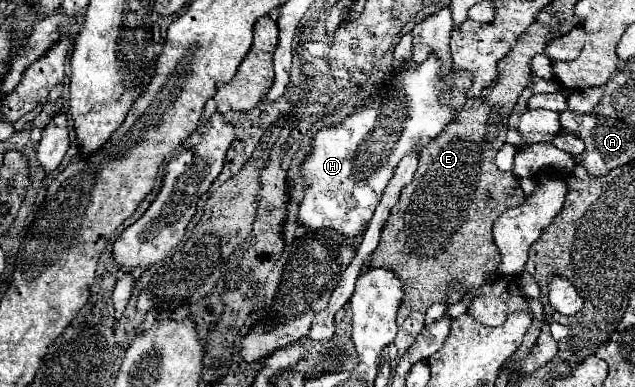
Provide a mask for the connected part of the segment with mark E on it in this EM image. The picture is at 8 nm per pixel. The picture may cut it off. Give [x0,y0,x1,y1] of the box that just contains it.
[371,22,553,324]

